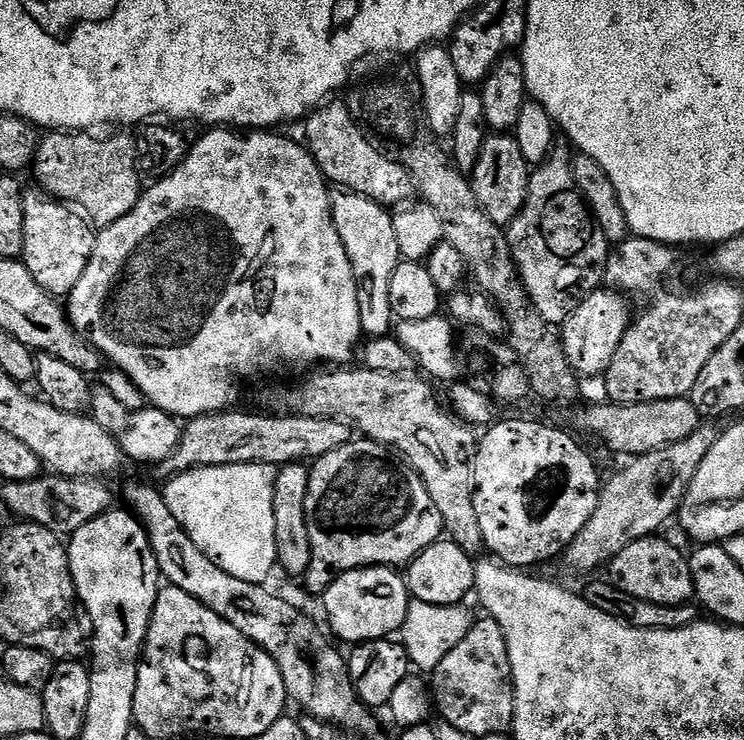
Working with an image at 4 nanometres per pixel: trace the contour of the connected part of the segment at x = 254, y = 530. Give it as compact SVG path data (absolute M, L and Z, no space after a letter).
M239 464L238 466L206 466L178 472L163 485L162 491L174 518L194 538L194 546L210 558L210 562L222 566L226 574L242 578L242 582L264 584L267 576L277 571L276 526L274 516L274 486L277 469L270 464Z

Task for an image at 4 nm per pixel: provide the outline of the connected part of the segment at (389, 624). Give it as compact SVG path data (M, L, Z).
M388 566L355 568L339 576L326 589L322 603L328 615L328 624L332 627L331 635L337 641L345 640L348 646L355 646L399 633L404 625L410 597L405 577L396 572L399 571Z

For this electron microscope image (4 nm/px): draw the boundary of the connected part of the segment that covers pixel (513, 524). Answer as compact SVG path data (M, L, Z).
M504 420L491 425L487 429L485 436L481 435L478 440L476 450L476 482L472 494L472 501L476 507L478 514L478 522L482 526L482 534L484 535L484 543L487 551L499 563L517 570L532 570L535 564L540 564L543 560L552 560L561 555L570 542L574 542L574 538L578 538L578 534L586 526L586 522L590 522L590 518L594 514L594 510L600 501L600 490L602 487L602 475L596 469L596 464L592 461L592 456L571 436L568 432L563 432L560 428L551 428L548 424L535 424L532 420Z

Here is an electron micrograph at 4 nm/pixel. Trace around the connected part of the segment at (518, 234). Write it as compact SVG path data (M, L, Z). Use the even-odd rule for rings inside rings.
M557 139L552 145L547 160L539 165L528 177L528 197L522 210L507 225L508 245L512 247L512 257L520 272L520 281L532 299L532 305L546 318L548 324L563 325L578 305L604 284L604 271L608 265L610 242L606 234L598 230L598 225L584 203L572 173L574 148L567 139Z

